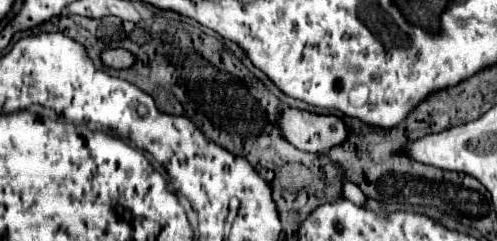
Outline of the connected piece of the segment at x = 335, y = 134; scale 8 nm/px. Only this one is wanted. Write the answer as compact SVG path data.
M290 107L280 113L278 129L290 145L306 153L322 153L346 139L342 119Z

